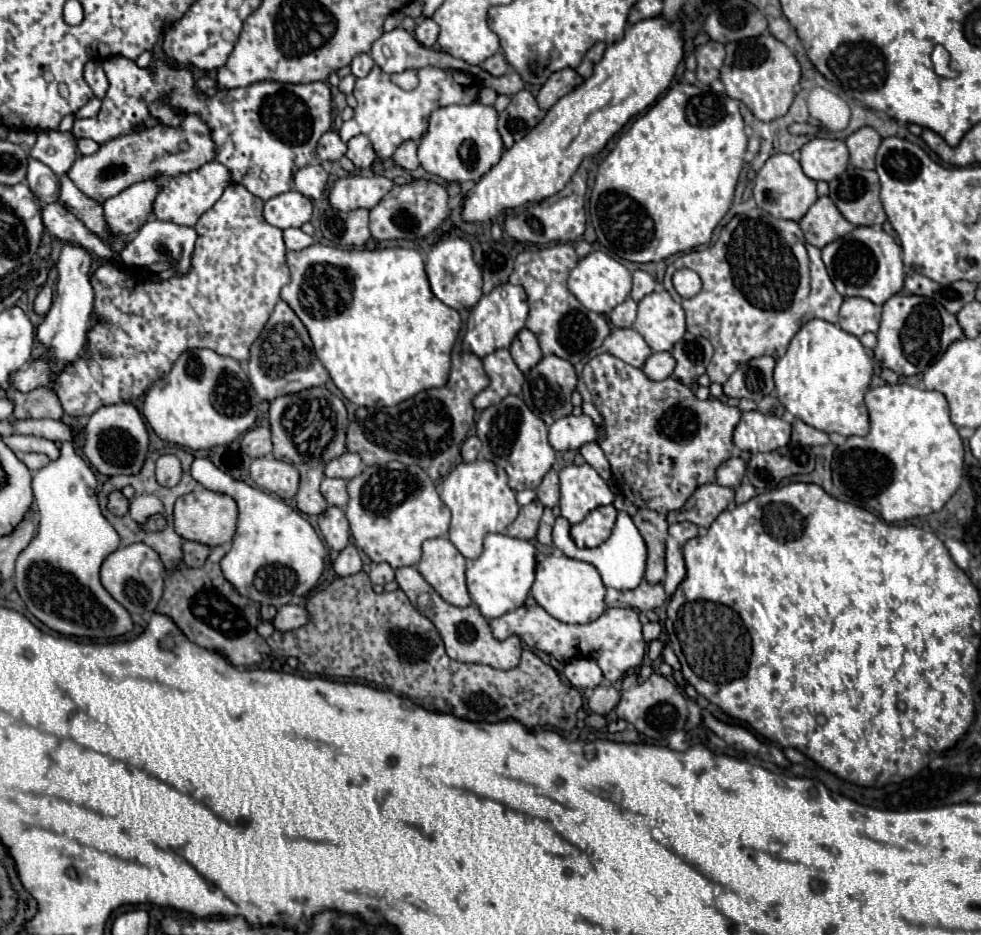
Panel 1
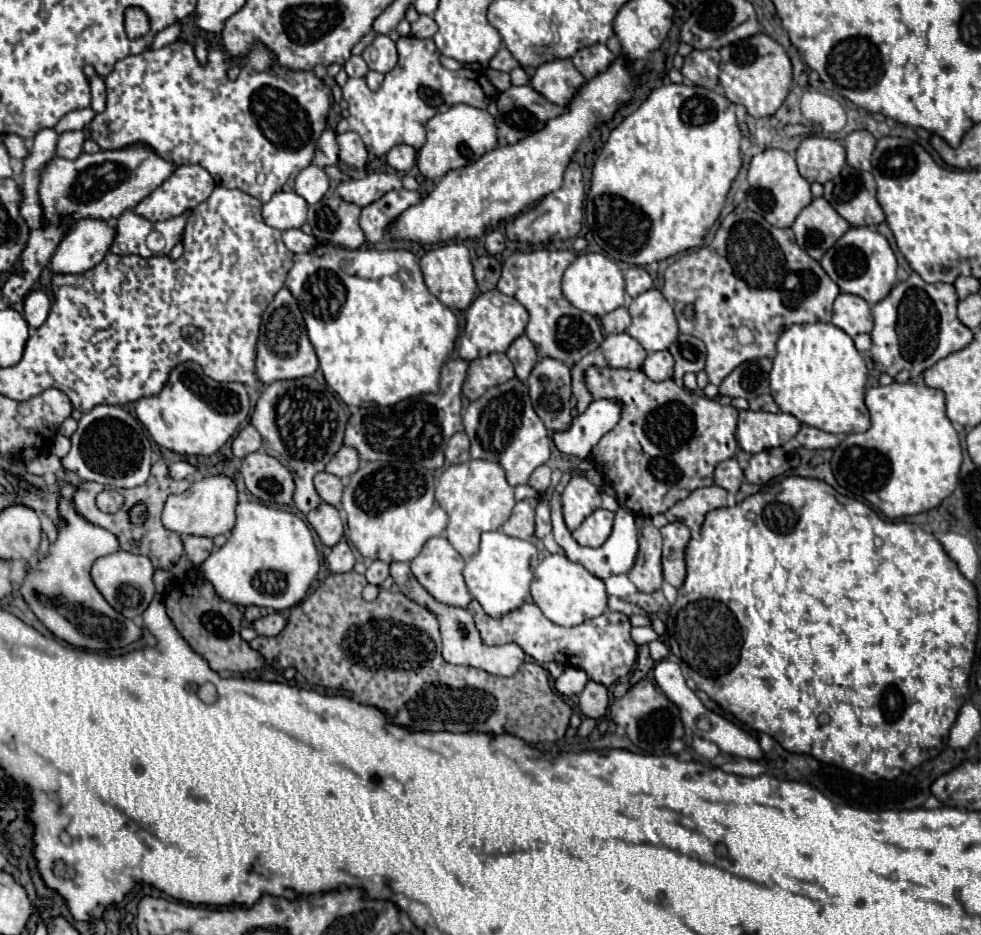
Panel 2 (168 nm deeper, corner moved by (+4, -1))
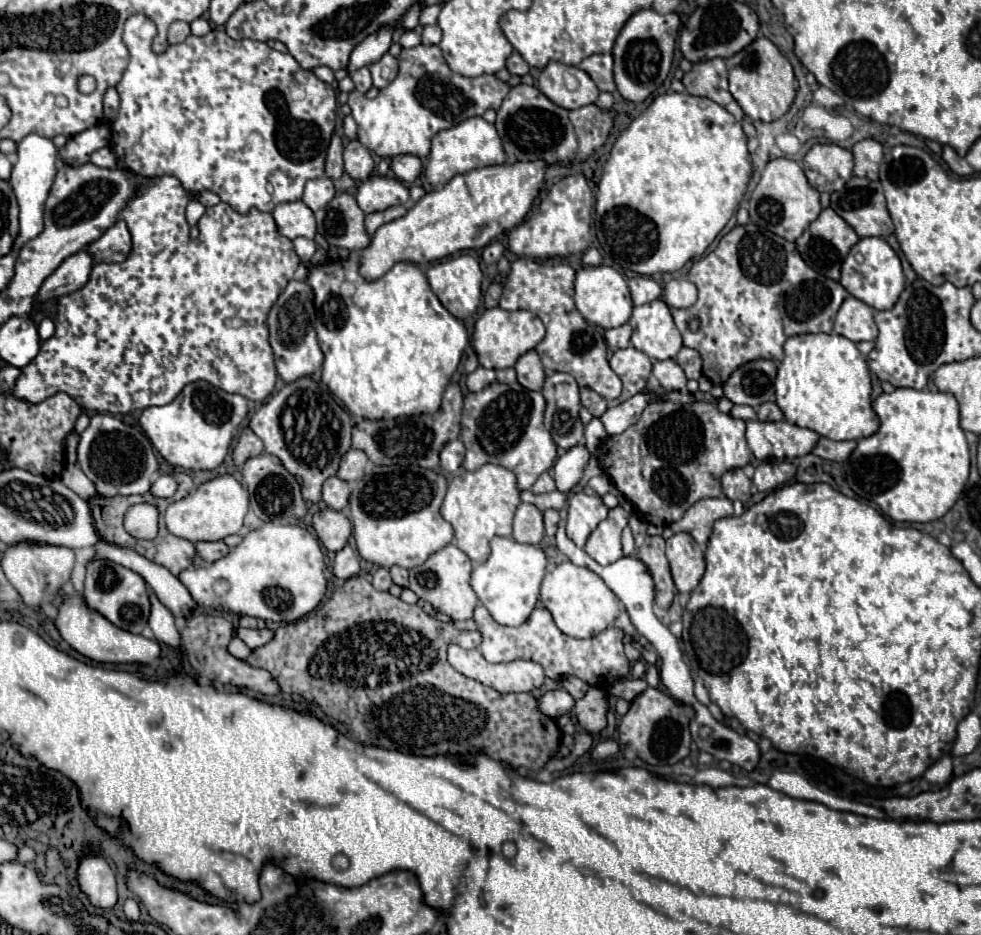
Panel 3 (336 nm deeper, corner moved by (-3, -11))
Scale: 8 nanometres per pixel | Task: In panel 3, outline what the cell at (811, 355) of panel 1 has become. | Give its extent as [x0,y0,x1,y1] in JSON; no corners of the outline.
[775,334,879,440]

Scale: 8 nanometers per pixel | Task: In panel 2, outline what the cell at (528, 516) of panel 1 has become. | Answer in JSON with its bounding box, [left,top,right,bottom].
[502,500,534,540]

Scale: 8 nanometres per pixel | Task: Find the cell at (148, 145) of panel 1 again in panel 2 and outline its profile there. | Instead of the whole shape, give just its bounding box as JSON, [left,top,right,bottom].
[2,146,176,306]

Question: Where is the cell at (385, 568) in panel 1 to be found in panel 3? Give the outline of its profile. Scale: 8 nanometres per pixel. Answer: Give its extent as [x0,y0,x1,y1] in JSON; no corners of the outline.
[373,568,393,590]

